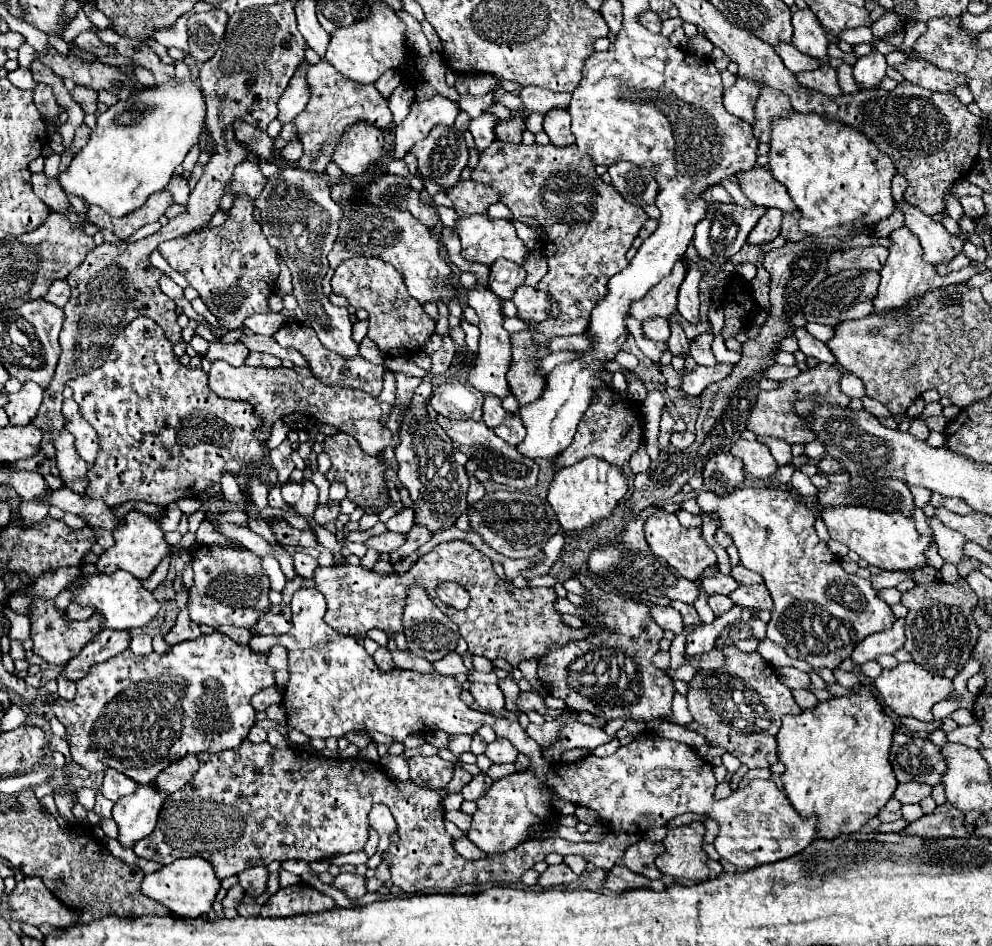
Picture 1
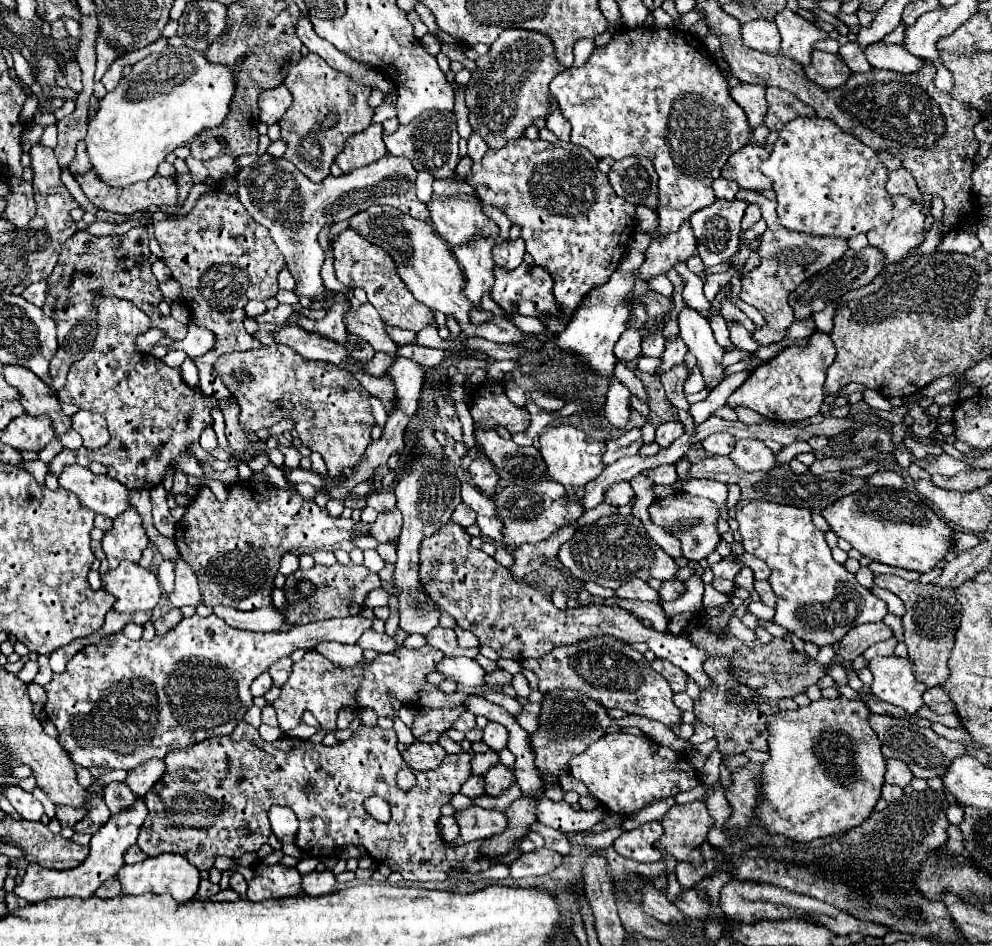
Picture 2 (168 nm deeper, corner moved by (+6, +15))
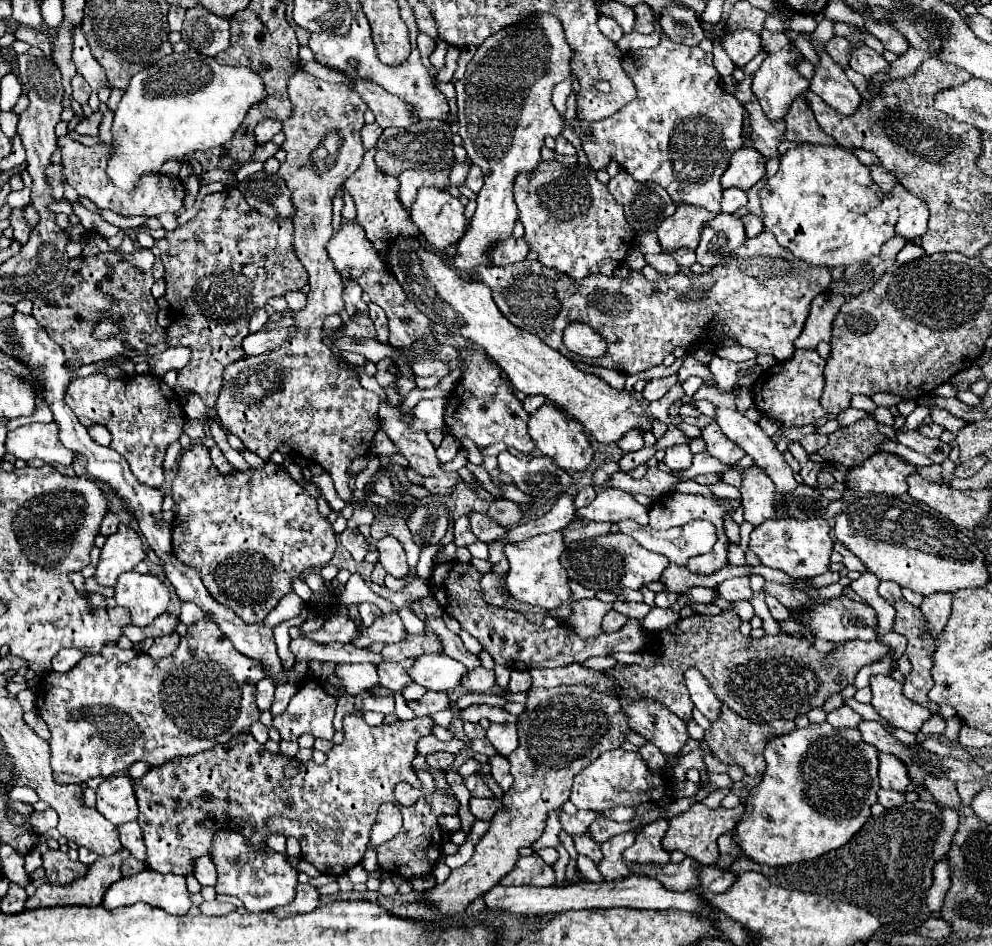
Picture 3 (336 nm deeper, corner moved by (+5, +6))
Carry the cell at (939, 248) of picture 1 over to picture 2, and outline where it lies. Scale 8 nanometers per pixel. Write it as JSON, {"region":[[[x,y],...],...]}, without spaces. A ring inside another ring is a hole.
{"region":[[[898,169],[898,171],[892,171],[892,173],[888,175],[886,191],[888,191],[892,197],[894,197],[894,195],[904,195],[904,197],[920,203],[920,205],[922,205],[922,215],[928,215],[930,205],[924,201],[922,193],[920,193],[918,187],[916,187],[914,177],[912,177],[906,169]]]}

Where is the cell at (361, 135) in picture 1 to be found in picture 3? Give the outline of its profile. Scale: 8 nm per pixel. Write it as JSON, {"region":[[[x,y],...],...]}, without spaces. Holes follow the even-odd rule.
{"region":[[[369,150],[363,156],[363,164],[359,166],[359,170],[355,174],[351,174],[345,182],[345,190],[349,190],[355,208],[357,208],[357,222],[365,228],[367,238],[373,242],[373,248],[379,252],[381,260],[385,262],[385,254],[387,254],[387,246],[401,234],[407,238],[419,238],[419,230],[409,222],[409,214],[405,210],[405,206],[399,202],[399,180],[393,176],[385,176],[379,174],[375,162],[373,162],[373,154],[377,150]]]}

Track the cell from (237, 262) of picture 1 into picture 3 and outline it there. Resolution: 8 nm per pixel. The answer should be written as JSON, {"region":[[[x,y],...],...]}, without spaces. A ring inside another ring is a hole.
{"region":[[[225,188],[203,198],[199,214],[185,226],[167,232],[165,238],[155,240],[165,264],[167,292],[165,300],[173,310],[173,322],[165,328],[165,342],[169,346],[185,346],[191,350],[191,360],[177,372],[175,392],[197,392],[207,408],[213,408],[221,390],[221,374],[225,366],[237,362],[243,354],[241,340],[249,334],[249,318],[257,308],[263,308],[269,298],[283,296],[291,290],[301,290],[307,284],[307,270],[293,254],[293,222],[289,218],[267,218],[253,210],[237,188]]]}

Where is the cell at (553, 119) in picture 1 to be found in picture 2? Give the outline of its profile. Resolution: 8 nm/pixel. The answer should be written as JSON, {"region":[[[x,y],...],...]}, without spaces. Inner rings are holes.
{"region":[[[556,97],[548,99],[548,117],[546,117],[546,127],[560,139],[560,141],[570,141],[570,125],[568,119],[560,113],[560,105]]]}

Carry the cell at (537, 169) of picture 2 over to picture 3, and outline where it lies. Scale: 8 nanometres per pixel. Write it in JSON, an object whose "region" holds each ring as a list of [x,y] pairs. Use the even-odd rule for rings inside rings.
{"region":[[[553,160],[541,162],[533,174],[519,174],[515,182],[515,204],[519,208],[519,220],[525,226],[525,240],[539,254],[539,262],[571,278],[585,278],[589,274],[611,276],[635,242],[623,206],[595,178],[595,170],[583,164],[565,166]]]}

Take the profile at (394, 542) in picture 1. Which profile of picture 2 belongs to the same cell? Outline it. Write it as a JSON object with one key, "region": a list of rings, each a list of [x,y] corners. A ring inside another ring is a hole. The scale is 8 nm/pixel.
{"region":[[[246,481],[242,487],[232,487],[224,503],[220,503],[208,487],[202,487],[186,509],[184,519],[176,523],[174,541],[182,559],[198,577],[204,605],[226,605],[252,611],[272,603],[270,593],[282,553],[312,553],[314,549],[334,552],[340,548],[350,552],[352,537],[370,535],[370,529],[370,523],[332,517],[326,509],[320,509],[314,501],[302,499],[292,489]],[[248,555],[252,555],[254,561],[250,561]],[[250,563],[254,563],[252,569],[248,569]]]}

